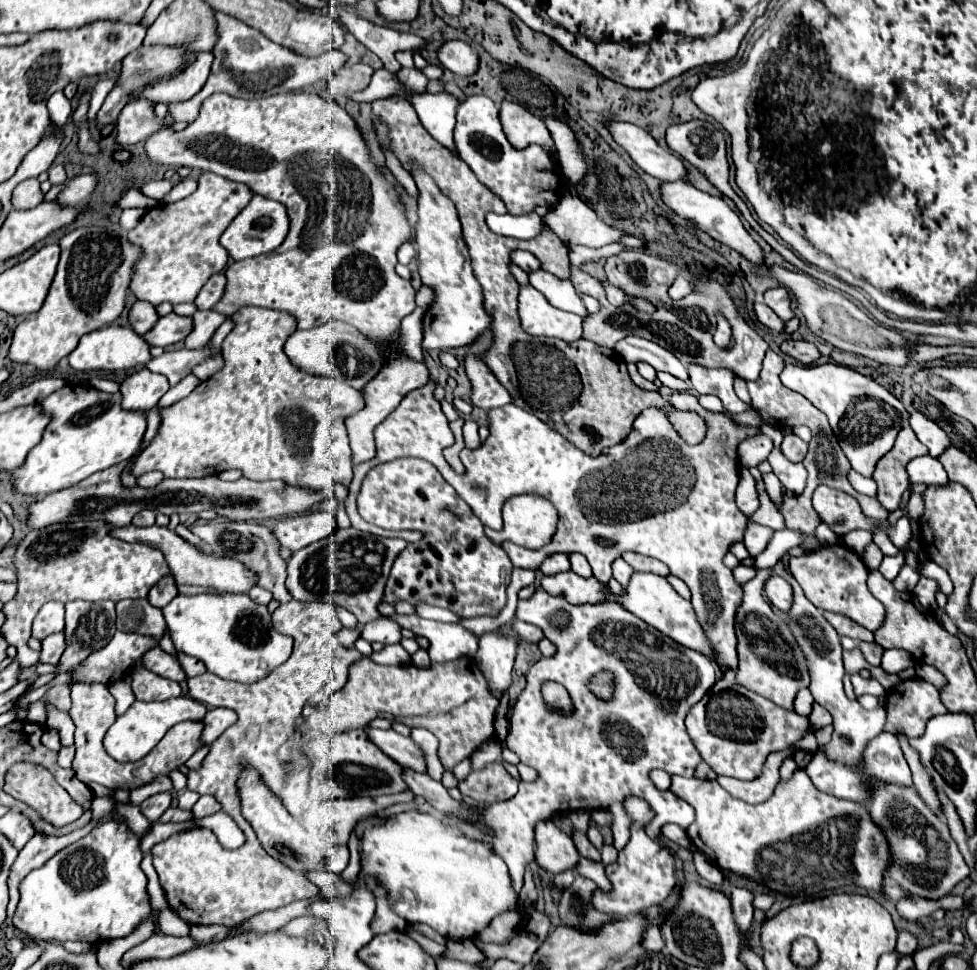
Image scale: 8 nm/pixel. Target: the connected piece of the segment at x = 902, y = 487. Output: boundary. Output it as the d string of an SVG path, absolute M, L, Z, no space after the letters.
M902 427L894 447L878 461L872 477L878 483L878 501L888 511L896 511L900 507L902 497L910 487L906 473L908 461L926 453L926 447L918 441L914 431L910 427Z

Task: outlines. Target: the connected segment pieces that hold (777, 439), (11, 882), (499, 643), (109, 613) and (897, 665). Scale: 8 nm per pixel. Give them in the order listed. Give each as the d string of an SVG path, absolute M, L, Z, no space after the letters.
M764 423L760 427L760 430L772 439L774 447L779 447L781 445L784 436L781 433L780 429L768 423Z
M90 821L86 827L78 829L78 831L72 831L68 835L62 835L62 837L56 837L56 835L34 835L26 847L20 851L16 863L12 865L12 871L10 871L10 877L8 877L8 891L9 891L9 903L7 906L7 916L12 917L14 911L16 911L16 905L20 900L19 886L22 883L22 879L32 871L32 869L38 869L42 867L54 853L58 853L60 849L68 847L70 843L82 839L84 835L88 835L94 825L98 825L98 821Z
M486 633L480 637L476 663L486 675L490 689L494 695L502 695L504 689L508 689L512 677L512 663L514 663L514 639L502 637L496 633Z
M70 601L70 603L66 603L66 627L64 627L66 651L62 653L60 663L54 667L56 673L70 671L72 667L80 665L86 657L90 657L90 653L106 647L106 643L116 633L114 621L116 621L116 611L114 611L114 603L112 601L98 601L98 603Z
M902 649L885 650L880 664L886 673L900 673L902 669L906 669L910 665L914 665L914 659L908 651L902 651Z

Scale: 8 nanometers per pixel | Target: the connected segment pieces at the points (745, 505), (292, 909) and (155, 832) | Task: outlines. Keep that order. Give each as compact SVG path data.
M748 469L740 471L740 483L736 489L736 505L738 509L750 517L758 509L758 495L756 495L756 483Z
M294 901L294 903L290 903L290 905L282 907L282 909L258 913L250 921L244 923L244 929L246 931L258 931L258 933L268 933L268 931L282 929L294 917L306 915L308 913L308 905L310 905L310 901Z
M186 821L182 823L160 823L156 822L152 824L150 831L144 837L140 839L140 849L142 852L148 853L156 843L166 840L172 834L179 833L192 828L198 828L195 821Z

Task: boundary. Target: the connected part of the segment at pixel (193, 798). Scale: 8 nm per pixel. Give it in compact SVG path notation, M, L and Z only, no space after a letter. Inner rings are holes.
M180 789L176 793L178 800L178 807L180 809L192 809L192 805L198 801L200 795L193 791L188 791L188 789Z

